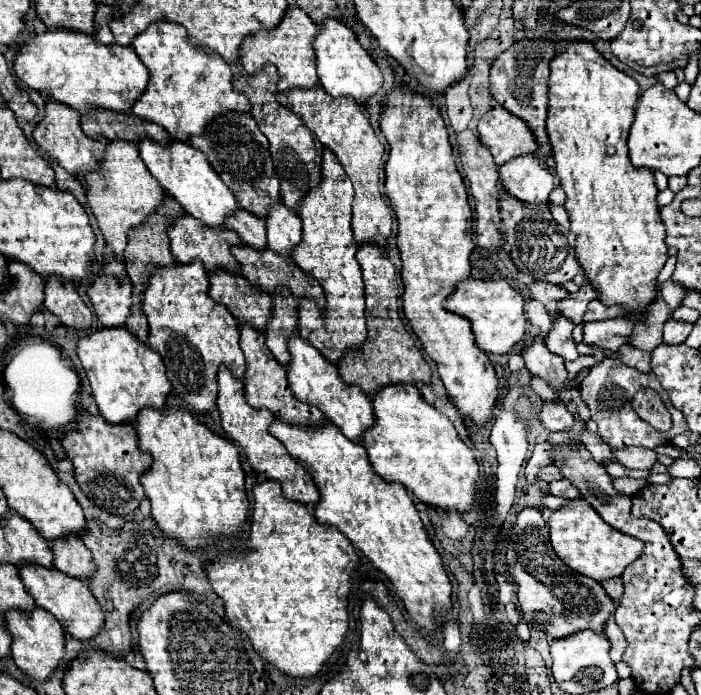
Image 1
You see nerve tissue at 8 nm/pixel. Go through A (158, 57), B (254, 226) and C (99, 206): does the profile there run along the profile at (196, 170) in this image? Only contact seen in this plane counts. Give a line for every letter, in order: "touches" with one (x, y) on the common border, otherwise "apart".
A: touches (180, 140)
B: touches (231, 216)
C: touches (149, 171)

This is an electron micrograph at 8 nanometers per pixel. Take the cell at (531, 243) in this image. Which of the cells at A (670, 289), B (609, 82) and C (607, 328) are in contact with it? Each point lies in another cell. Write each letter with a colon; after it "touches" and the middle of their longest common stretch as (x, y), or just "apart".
A: apart
B: touches (575, 250)
C: apart

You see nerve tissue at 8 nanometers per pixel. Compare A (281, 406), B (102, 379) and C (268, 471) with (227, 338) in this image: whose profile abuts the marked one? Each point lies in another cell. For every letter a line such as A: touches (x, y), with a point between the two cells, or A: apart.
A: touches (239, 331)
B: touches (163, 363)
C: touches (217, 384)

